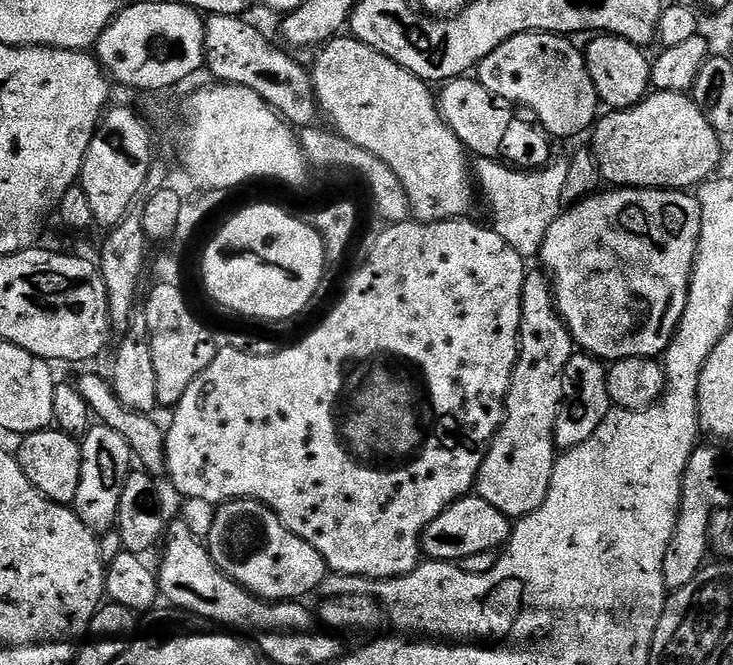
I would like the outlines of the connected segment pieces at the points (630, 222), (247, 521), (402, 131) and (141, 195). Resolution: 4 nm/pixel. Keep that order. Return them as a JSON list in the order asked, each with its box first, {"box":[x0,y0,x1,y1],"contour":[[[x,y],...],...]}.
[{"box":[538,186,700,362],"contour":[[[616,186],[604,191],[608,192],[597,191],[561,211],[556,221],[550,226],[550,230],[546,230],[546,238],[540,247],[538,260],[544,263],[542,268],[552,286],[552,298],[556,302],[556,311],[560,313],[560,319],[568,327],[573,345],[581,353],[594,356],[601,362],[615,362],[635,356],[656,358],[668,349],[668,343],[675,337],[676,330],[680,327],[682,314],[686,310],[688,287],[692,281],[692,267],[696,261],[698,238],[700,237],[700,202],[695,195],[684,190]]]},{"box":[206,500,326,602],"contour":[[[226,500],[214,514],[214,526],[206,538],[208,553],[216,568],[222,570],[234,582],[238,582],[261,600],[269,602],[296,602],[300,596],[308,596],[319,589],[326,575],[326,565],[322,554],[314,550],[302,538],[289,532],[286,525],[275,516],[260,500]]]},{"box":[310,38,477,224],"contour":[[[333,38],[315,53],[316,61],[310,64],[312,91],[319,111],[329,120],[334,132],[362,150],[370,150],[402,182],[404,197],[408,199],[409,213],[421,224],[439,220],[459,220],[467,217],[472,203],[477,203],[474,176],[470,171],[470,156],[462,142],[440,117],[440,108],[429,85],[419,80],[410,70],[398,66],[386,54],[366,46],[355,38]]]},{"box":[96,157,170,332],"contour":[[[155,157],[150,167],[148,167],[146,182],[141,189],[134,194],[133,201],[130,202],[129,209],[119,221],[115,228],[111,229],[106,235],[107,238],[100,250],[100,260],[97,259],[96,265],[100,270],[100,277],[107,292],[108,317],[111,318],[112,327],[115,331],[123,332],[127,329],[130,316],[135,309],[136,290],[138,280],[144,268],[146,258],[146,247],[148,241],[145,238],[145,231],[142,228],[142,215],[146,210],[146,205],[151,195],[158,190],[167,187],[170,168],[166,161]]]}]

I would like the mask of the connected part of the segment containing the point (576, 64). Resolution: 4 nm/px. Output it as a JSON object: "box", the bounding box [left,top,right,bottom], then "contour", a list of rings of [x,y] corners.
{"box":[478,32,598,137],"contour":[[[527,32],[518,34],[490,54],[478,66],[478,79],[486,90],[498,100],[503,100],[509,106],[521,104],[529,108],[537,116],[539,127],[549,137],[555,136],[576,136],[579,132],[587,133],[595,125],[598,119],[598,97],[594,90],[594,82],[588,73],[588,67],[584,61],[583,51],[575,48],[571,39],[556,36],[552,32]]]}

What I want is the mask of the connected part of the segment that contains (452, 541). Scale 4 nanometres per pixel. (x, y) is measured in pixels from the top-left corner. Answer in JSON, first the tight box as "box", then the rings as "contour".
{"box":[420,494,513,562],"contour":[[[469,494],[460,500],[455,500],[451,506],[420,536],[420,551],[429,561],[442,560],[445,562],[458,562],[462,558],[470,558],[470,554],[482,552],[496,552],[503,549],[508,543],[508,537],[512,535],[513,521],[503,516],[490,502],[482,497]]]}

